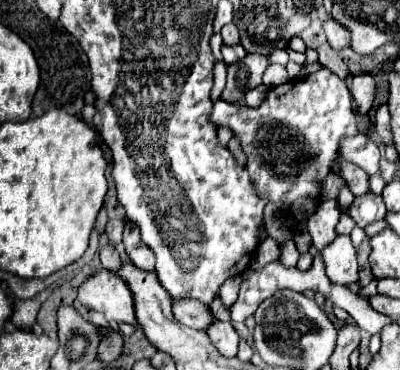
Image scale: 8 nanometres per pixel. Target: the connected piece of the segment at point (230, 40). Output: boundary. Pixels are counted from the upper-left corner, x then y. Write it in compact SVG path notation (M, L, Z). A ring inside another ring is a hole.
M234 24L224 26L224 30L220 34L222 34L224 44L238 44L240 42L240 34L238 34L238 28Z

